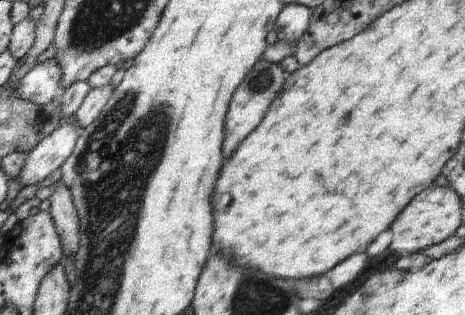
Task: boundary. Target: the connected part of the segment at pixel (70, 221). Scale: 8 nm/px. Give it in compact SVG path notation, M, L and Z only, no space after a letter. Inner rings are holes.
M57 181L55 192L48 198L50 207L48 208L55 230L60 238L63 249L63 263L68 257L75 258L79 250L79 214L73 204L73 196L69 189L61 181Z

